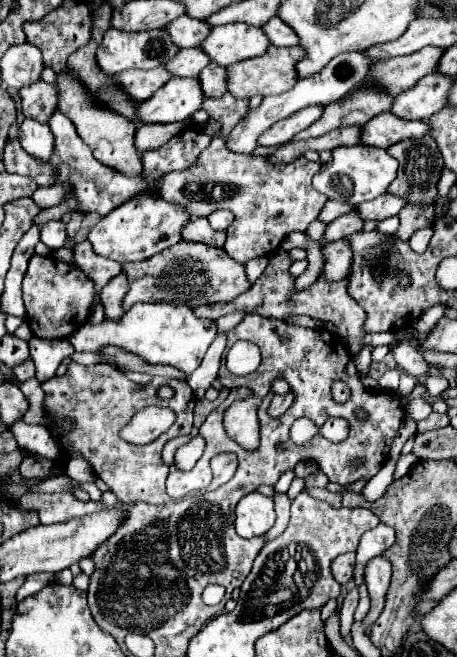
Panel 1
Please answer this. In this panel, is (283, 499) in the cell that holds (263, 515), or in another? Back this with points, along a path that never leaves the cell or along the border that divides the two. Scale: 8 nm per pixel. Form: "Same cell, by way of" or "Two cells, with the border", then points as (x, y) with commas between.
Two cells, with the border (264, 536), (274, 526), (276, 520), (276, 514), (274, 511), (274, 500), (272, 499), (272, 497)

